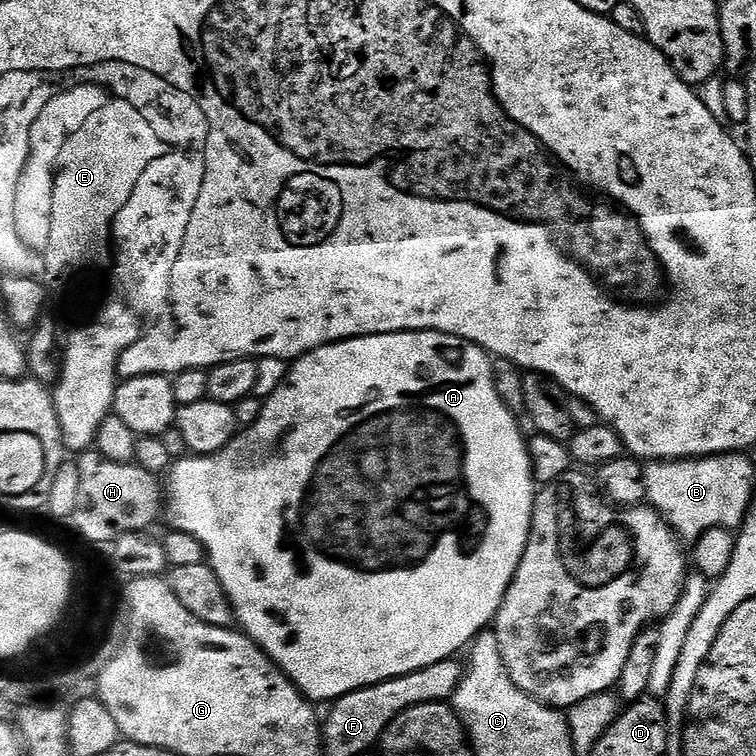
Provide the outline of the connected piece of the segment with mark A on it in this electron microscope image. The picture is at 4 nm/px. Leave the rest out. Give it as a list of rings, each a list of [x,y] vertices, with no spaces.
[[[395,332],[394,334],[362,336],[358,340],[343,340],[340,344],[327,344],[318,350],[306,353],[299,360],[291,361],[281,385],[274,390],[272,396],[264,400],[264,409],[262,414],[258,414],[258,422],[247,425],[226,447],[209,456],[188,454],[173,463],[166,476],[168,479],[168,484],[166,480],[166,520],[175,531],[190,534],[198,538],[198,542],[202,542],[207,563],[211,564],[218,574],[228,595],[228,601],[233,606],[235,619],[246,635],[284,671],[285,676],[304,693],[309,701],[333,702],[340,696],[348,695],[360,688],[370,687],[372,684],[394,679],[396,676],[408,675],[424,667],[434,666],[435,663],[443,660],[453,659],[459,648],[467,649],[472,641],[495,621],[496,611],[499,610],[502,598],[522,562],[522,554],[528,545],[528,535],[532,525],[534,499],[532,463],[528,457],[526,436],[520,433],[516,420],[517,417],[505,406],[502,398],[498,398],[498,390],[494,390],[492,360],[489,353],[468,340],[457,336],[444,336],[440,332]]]

